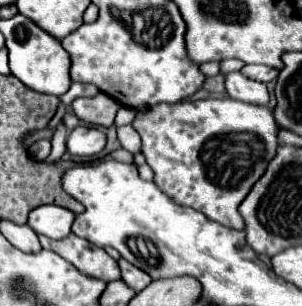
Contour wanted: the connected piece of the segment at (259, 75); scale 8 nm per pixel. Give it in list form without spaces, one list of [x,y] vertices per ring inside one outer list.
[[[244,65],[242,75],[246,75],[248,79],[254,79],[254,81],[262,81],[262,83],[268,83],[272,79],[278,77],[278,71],[276,69],[270,69],[266,65]]]

